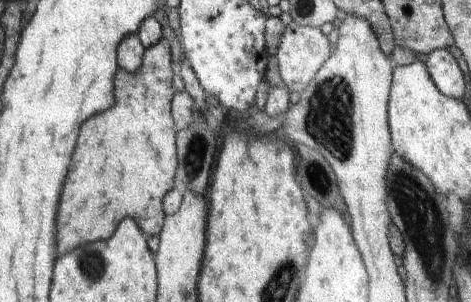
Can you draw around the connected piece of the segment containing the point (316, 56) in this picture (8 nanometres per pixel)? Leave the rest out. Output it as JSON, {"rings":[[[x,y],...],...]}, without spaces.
{"rings":[[[292,22],[284,29],[276,53],[279,73],[290,92],[301,93],[315,77],[320,67],[331,57],[331,42],[320,28],[300,26]]]}

